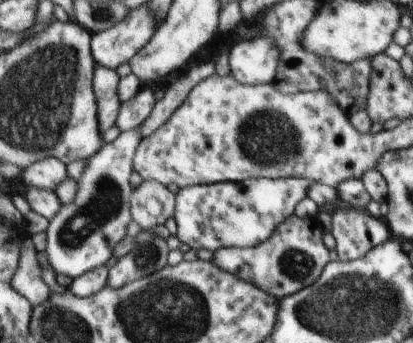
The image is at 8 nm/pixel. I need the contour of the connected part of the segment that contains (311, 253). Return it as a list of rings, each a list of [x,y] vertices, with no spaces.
[[[293,214],[281,222],[265,242],[245,249],[221,248],[215,251],[212,262],[221,271],[225,270],[245,282],[251,282],[259,290],[277,299],[285,298],[317,282],[323,268],[331,261],[329,250],[322,240],[324,232],[315,218],[298,218]]]

